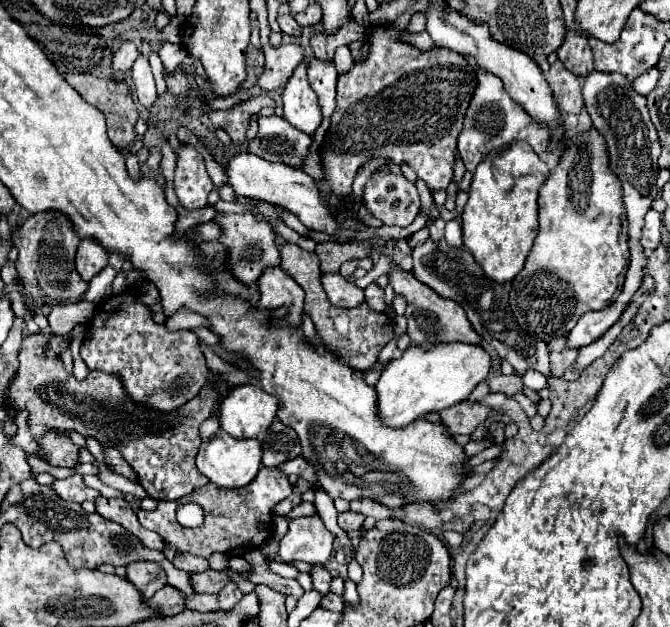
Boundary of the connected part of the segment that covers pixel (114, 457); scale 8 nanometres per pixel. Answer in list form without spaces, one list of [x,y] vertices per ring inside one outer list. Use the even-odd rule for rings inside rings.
[[[105,448],[105,452],[107,452],[107,462],[109,462],[109,466],[113,468],[113,472],[119,472],[119,474],[123,474],[125,478],[137,482],[137,476],[135,476],[133,468],[125,462],[125,458],[123,458],[115,448]]]

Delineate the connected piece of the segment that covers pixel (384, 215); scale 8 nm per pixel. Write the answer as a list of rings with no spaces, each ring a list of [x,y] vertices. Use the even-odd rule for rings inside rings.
[[[391,170],[373,172],[363,188],[363,204],[387,226],[409,226],[421,206],[415,184]]]

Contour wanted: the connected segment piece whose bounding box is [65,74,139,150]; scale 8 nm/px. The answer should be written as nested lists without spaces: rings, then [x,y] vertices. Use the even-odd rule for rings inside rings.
[[[65,74],[65,80],[67,80],[89,104],[93,104],[95,108],[99,108],[99,110],[105,114],[109,140],[111,140],[119,150],[127,148],[129,144],[133,144],[133,142],[137,140],[135,122],[137,122],[137,118],[139,118],[139,112],[137,112],[137,108],[135,108],[131,90],[129,90],[129,86],[127,86],[125,82],[103,80],[103,78],[91,76],[91,74]]]

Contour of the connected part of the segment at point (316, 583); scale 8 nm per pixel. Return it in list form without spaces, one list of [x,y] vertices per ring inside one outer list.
[[[311,564],[311,578],[313,578],[313,588],[319,590],[321,594],[329,594],[329,582],[331,574],[321,566],[321,564]]]

